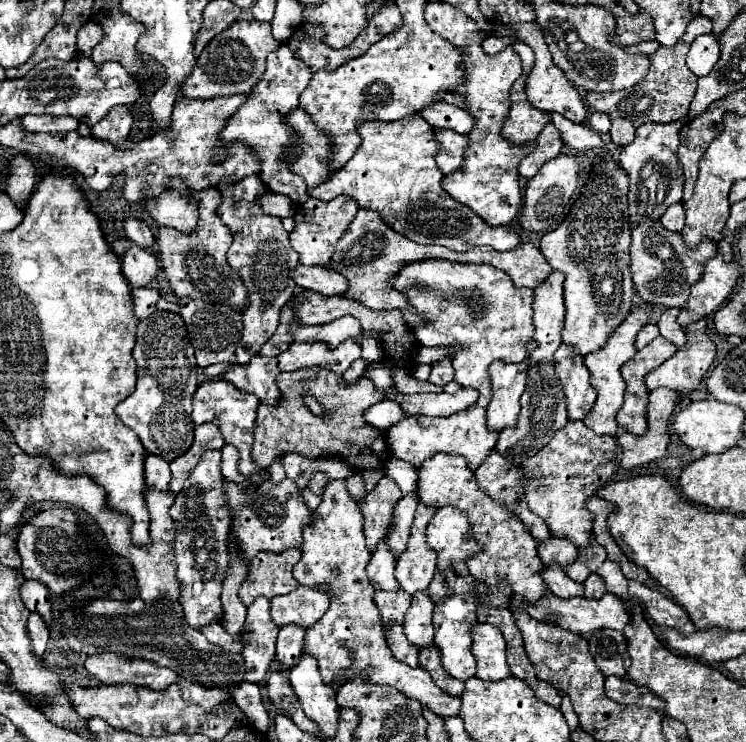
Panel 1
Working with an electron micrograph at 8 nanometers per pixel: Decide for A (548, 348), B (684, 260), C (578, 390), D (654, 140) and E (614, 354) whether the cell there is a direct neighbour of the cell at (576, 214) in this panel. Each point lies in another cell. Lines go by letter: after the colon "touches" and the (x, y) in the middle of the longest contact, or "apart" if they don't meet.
A: touches (564, 302)
B: touches (629, 260)
C: touches (574, 350)
D: touches (627, 193)
E: touches (610, 336)

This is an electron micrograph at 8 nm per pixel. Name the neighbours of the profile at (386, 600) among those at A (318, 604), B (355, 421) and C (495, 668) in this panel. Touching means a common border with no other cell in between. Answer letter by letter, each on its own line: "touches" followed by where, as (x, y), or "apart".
A: apart
B: apart
C: apart

